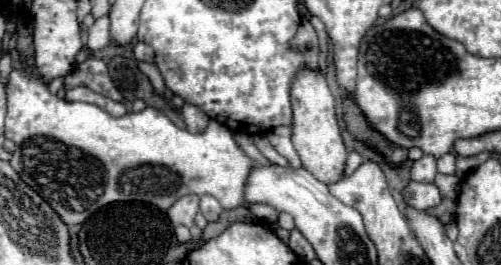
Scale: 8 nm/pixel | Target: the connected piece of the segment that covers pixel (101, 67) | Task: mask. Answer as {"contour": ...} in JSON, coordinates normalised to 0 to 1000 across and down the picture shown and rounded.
{"contour":[[[178,208],[166,238],[150,245],[146,268],[130,291],[130,328],[134,336],[146,336],[146,328],[178,328],[226,381],[246,381],[246,358],[234,343],[234,328],[226,321],[222,291],[218,291],[218,268],[214,268],[214,245],[206,238],[202,215],[194,208]]]}

